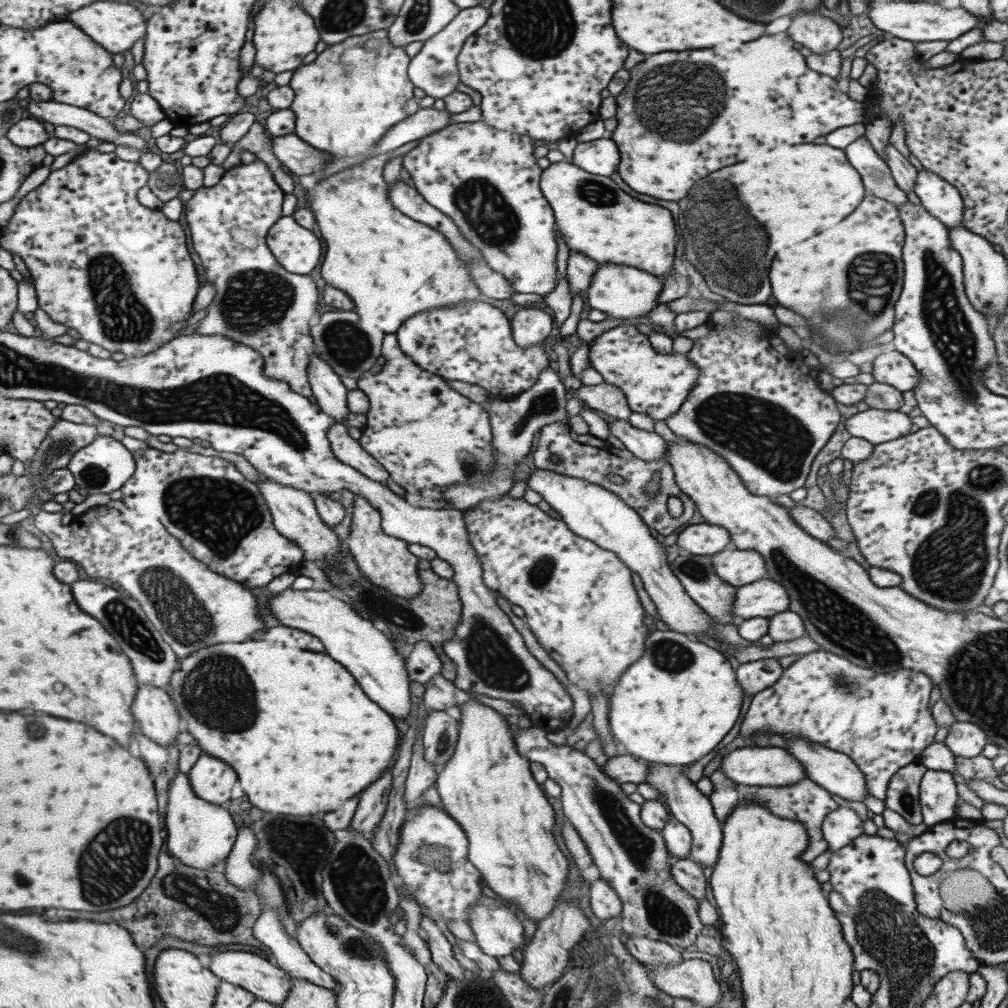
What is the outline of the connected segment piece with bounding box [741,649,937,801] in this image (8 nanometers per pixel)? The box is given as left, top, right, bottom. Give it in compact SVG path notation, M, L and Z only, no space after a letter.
M823 649L802 654L796 661L782 671L779 678L771 686L751 696L749 704L745 705L749 706L749 708L747 708L745 718L743 718L743 724L741 724L741 736L743 736L744 741L749 740L749 742L753 742L751 739L752 732L753 736L755 736L755 734L777 734L777 736L781 736L783 739L793 736L793 738L799 738L799 740L805 740L805 742L815 742L815 744L819 743L821 746L829 748L829 750L843 753L847 755L847 757L857 765L859 771L863 773L867 794L883 801L889 778L893 776L893 773L898 768L903 768L905 764L916 762L924 748L934 741L934 736L937 732L935 721L933 717L931 717L931 711L927 707L932 688L929 675L925 675L925 673L921 671L915 671L915 669L899 669L895 667L893 670L887 673L875 673L871 671L871 669L861 668L861 666L851 664L844 656L837 656L835 653Z

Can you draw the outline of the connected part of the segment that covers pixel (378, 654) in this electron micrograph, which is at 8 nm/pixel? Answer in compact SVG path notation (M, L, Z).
M285 588L283 592L272 593L267 607L279 625L306 632L320 641L324 652L357 680L365 696L379 705L392 718L407 719L411 708L411 693L406 664L403 657L386 636L382 626L364 619L345 602L329 595L328 591L312 589L293 590Z

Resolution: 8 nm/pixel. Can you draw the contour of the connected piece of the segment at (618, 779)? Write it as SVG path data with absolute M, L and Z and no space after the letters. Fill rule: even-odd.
M627 752L607 758L601 771L618 785L623 783L639 784L647 776L647 763Z

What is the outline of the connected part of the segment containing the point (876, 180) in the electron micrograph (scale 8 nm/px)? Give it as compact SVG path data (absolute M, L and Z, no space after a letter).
M865 136L848 144L844 153L849 164L859 173L865 192L886 200L895 208L907 201L905 192L895 185L886 162L875 153Z

